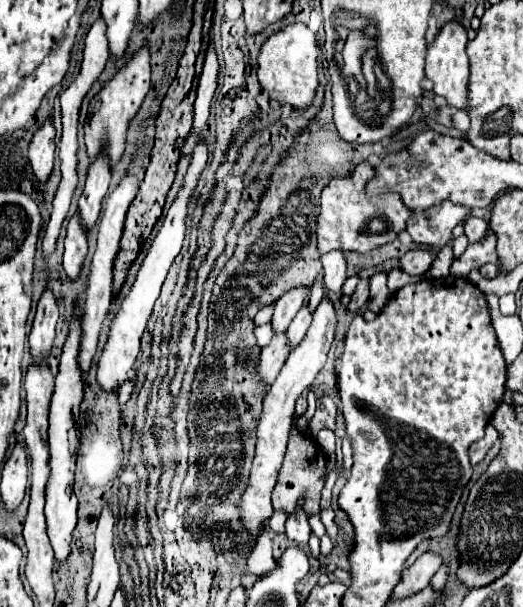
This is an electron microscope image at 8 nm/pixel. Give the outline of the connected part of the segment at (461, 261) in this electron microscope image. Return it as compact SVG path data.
M489 231L489 237L485 237L485 241L477 243L477 245L469 245L467 251L453 261L451 265L451 273L457 277L467 277L467 273L475 267L481 267L485 263L499 263L497 251L495 251L495 237L493 231Z

